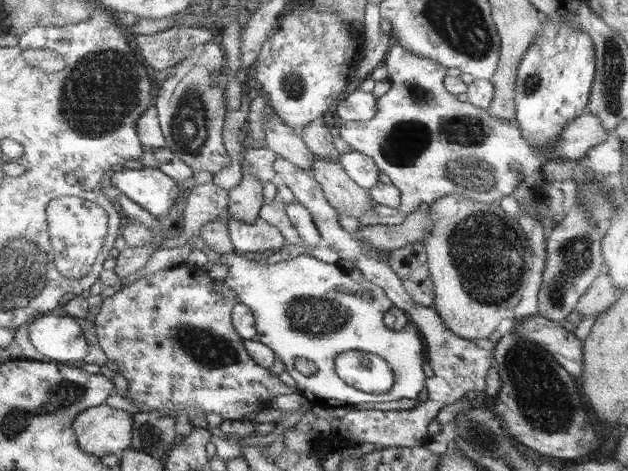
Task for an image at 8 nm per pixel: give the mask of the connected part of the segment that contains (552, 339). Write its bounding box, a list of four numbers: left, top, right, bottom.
[515,312,584,378]

